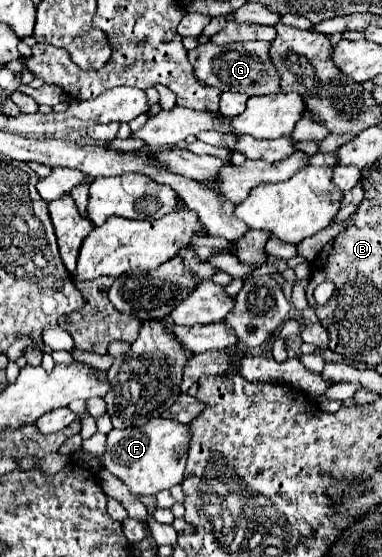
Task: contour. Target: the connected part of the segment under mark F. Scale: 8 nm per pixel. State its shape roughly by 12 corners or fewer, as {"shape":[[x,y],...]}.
{"shape":[[188,426],[112,430],[106,470],[132,494],[184,480]]}

